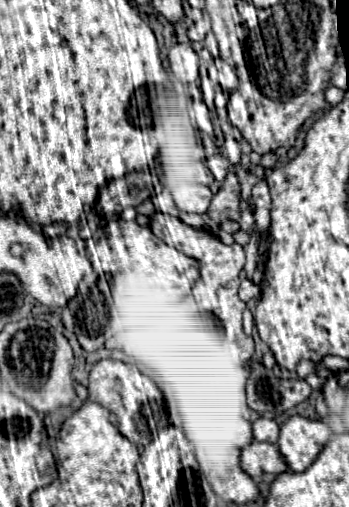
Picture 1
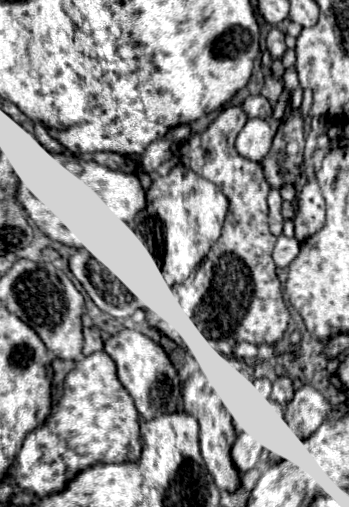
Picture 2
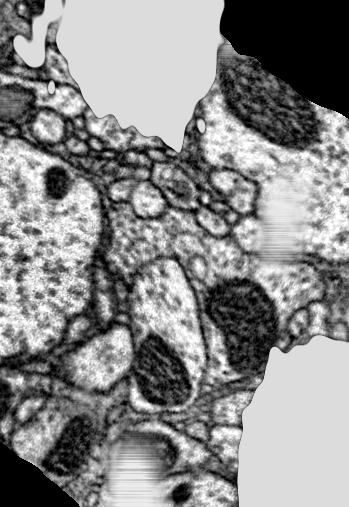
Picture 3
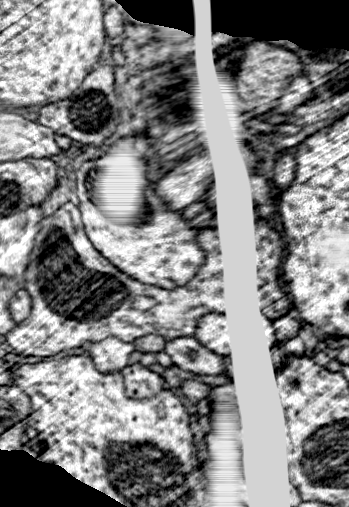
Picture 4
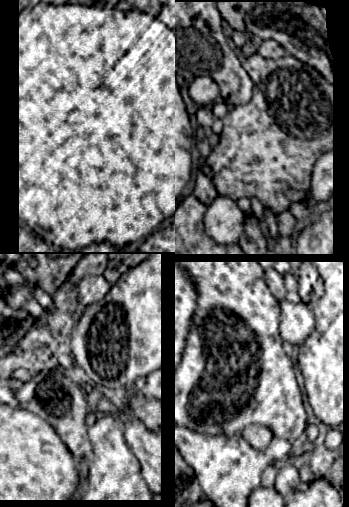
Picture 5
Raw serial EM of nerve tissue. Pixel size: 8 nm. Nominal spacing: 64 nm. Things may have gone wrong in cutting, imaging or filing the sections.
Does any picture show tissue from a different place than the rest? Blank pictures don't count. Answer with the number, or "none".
none

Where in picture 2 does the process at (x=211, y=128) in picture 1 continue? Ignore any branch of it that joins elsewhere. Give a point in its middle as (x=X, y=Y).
(x=276, y=46)

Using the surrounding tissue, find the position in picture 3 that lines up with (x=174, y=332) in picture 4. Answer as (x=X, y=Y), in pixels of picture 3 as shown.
(x=188, y=218)

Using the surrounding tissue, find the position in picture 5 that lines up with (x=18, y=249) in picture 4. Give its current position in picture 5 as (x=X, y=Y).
(x=216, y=451)

